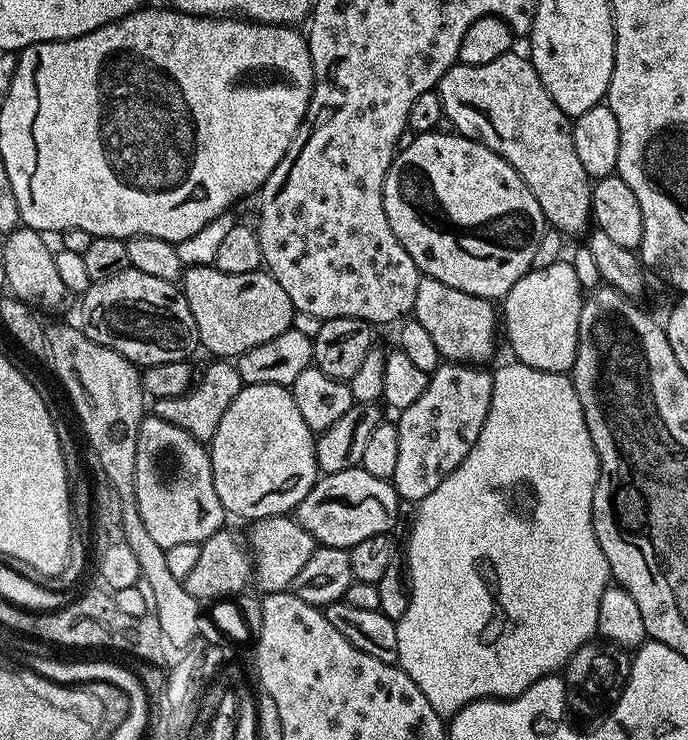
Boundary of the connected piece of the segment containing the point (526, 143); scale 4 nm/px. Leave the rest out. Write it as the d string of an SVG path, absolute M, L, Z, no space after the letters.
M515 51L507 52L502 58L494 58L494 62L486 62L482 66L455 63L440 79L438 91L444 107L444 114L449 124L461 136L477 136L481 144L494 150L526 182L526 186L538 198L544 211L545 221L565 237L589 227L592 210L592 184L582 170L582 162L574 151L572 137L572 120L558 110L554 98L546 94L546 86L542 86L542 78L534 70L531 59L527 55L516 56Z

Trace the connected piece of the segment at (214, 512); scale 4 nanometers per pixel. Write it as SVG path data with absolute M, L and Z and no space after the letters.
M151 414L145 415L138 430L136 492L138 510L141 511L146 530L149 531L149 536L164 549L178 546L182 542L201 545L206 538L210 538L210 534L221 531L225 527L226 513L218 498L218 490L214 490L214 474L209 449L186 430Z

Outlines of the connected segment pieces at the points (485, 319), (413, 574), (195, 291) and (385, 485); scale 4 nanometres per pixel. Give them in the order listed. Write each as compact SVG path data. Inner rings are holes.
M421 278L412 312L414 319L422 322L422 327L429 332L445 361L484 366L496 348L496 332L498 336L498 312L492 308L495 307L491 300L483 300L474 294L462 294L462 290L446 286L446 282Z
M511 363L492 372L490 410L486 414L482 434L478 434L478 442L470 454L462 458L460 465L438 482L438 490L426 494L426 498L419 501L411 521L412 533L408 536L406 576L410 581L410 595L406 614L396 621L398 667L411 678L414 686L418 686L418 690L422 690L422 694L426 694L426 702L434 706L441 718L452 717L475 700L510 700L513 696L522 695L542 677L559 673L570 657L597 635L598 602L602 602L602 594L610 584L606 554L602 554L602 546L598 546L592 525L592 503L600 477L600 459L586 426L582 402L578 402L578 394L565 373L534 370L534 366Z
M194 264L185 267L182 291L190 306L190 314L194 314L194 326L198 326L200 348L213 352L211 355L216 358L238 358L246 350L262 346L262 342L270 342L270 338L278 338L278 334L293 327L294 309L290 294L282 290L280 283L267 270L250 274L226 274L212 264Z
M354 466L350 470L338 470L338 474L321 475L310 494L306 494L306 498L302 498L302 502L294 510L294 519L316 539L317 545L347 550L366 538L391 533L396 520L401 519L400 502L401 498L391 480L374 478L374 474L366 474L364 468Z

